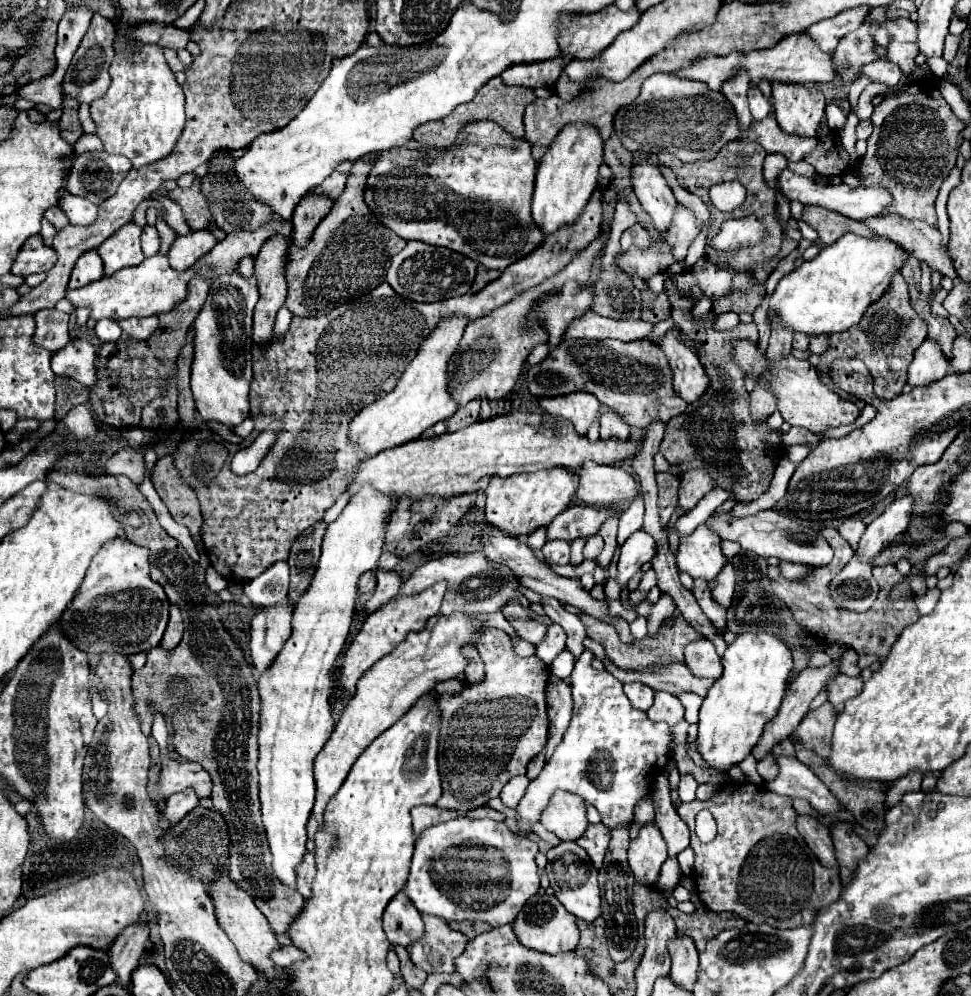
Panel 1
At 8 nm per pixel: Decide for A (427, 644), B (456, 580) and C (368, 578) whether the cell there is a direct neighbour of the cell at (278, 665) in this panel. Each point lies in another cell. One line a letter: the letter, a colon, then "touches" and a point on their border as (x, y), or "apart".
A: touches (314, 778)
B: apart
C: touches (358, 581)

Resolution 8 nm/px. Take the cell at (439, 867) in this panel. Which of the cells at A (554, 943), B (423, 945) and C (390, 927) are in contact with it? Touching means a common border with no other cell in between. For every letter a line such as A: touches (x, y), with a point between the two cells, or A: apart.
A: touches (522, 907)
B: touches (435, 915)
C: touches (411, 901)

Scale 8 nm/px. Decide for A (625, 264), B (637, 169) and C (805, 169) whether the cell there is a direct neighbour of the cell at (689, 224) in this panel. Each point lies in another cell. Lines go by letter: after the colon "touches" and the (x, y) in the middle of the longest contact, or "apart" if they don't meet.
A: touches (671, 249)
B: touches (671, 219)
C: apart

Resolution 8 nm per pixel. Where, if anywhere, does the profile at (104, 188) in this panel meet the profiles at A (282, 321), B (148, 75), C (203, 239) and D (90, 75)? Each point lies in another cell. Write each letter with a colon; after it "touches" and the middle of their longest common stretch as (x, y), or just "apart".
A: apart
B: touches (120, 154)
C: apart
D: apart

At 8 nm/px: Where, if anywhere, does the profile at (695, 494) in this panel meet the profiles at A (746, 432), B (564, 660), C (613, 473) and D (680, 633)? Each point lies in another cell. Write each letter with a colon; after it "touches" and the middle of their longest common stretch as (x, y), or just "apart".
A: touches (704, 471)
B: apart
C: apart
D: apart

